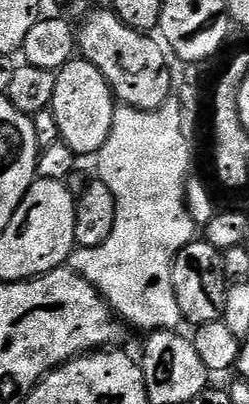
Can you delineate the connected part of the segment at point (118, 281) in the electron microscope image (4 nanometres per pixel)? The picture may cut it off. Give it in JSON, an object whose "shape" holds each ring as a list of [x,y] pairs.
{"shape":[[[177,100],[164,102],[158,110],[140,110],[134,106],[118,105],[113,111],[113,123],[111,124],[111,132],[107,136],[107,144],[103,144],[103,148],[97,151],[95,161],[97,161],[96,177],[103,184],[107,184],[107,188],[111,188],[111,196],[115,196],[115,208],[117,209],[117,219],[115,220],[115,228],[111,228],[111,236],[107,236],[107,240],[103,240],[103,244],[99,244],[95,248],[77,248],[69,255],[67,263],[68,269],[74,270],[79,276],[87,279],[104,298],[105,303],[113,309],[113,313],[126,327],[134,326],[137,330],[145,330],[144,332],[152,332],[155,330],[171,330],[176,331],[177,325],[182,325],[183,319],[179,312],[179,304],[175,300],[175,288],[171,284],[171,272],[173,271],[173,261],[179,251],[181,251],[188,242],[194,241],[195,227],[193,217],[189,215],[189,209],[185,203],[185,188],[190,181],[189,165],[193,162],[193,154],[189,151],[189,138],[184,134],[185,118],[182,103]]]}

